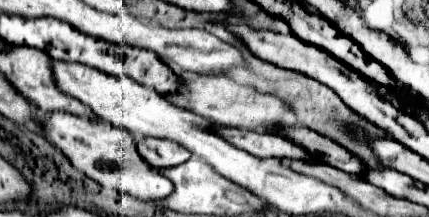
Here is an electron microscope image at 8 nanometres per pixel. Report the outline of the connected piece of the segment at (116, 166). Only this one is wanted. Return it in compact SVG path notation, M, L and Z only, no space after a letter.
M52 112L44 122L44 136L52 144L56 144L72 162L72 166L84 172L88 178L96 180L104 188L116 188L124 194L130 194L138 200L158 200L166 198L174 192L174 184L158 174L136 150L134 136L118 126L110 126L110 122L102 120L86 120L66 112Z

